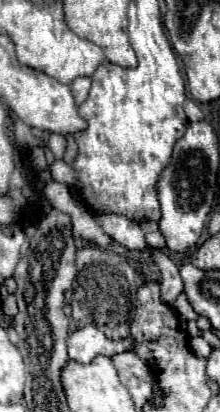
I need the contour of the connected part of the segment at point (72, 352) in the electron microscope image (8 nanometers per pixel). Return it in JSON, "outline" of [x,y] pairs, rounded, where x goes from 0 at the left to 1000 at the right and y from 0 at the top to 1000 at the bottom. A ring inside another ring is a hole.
{"outline":[[[391,786],[382,796],[309,816],[309,864],[318,874],[364,883],[409,883],[455,859],[518,864],[545,854],[582,854],[591,845],[600,825],[491,825],[427,786]]]}

